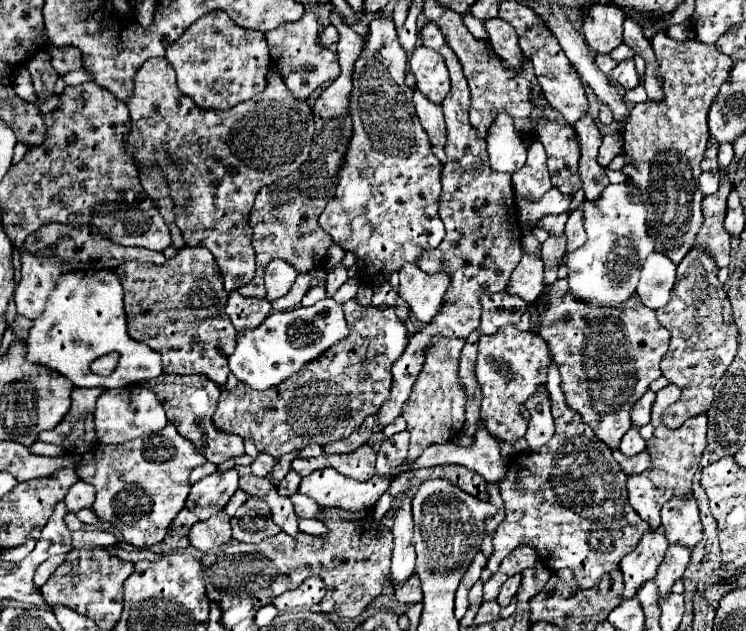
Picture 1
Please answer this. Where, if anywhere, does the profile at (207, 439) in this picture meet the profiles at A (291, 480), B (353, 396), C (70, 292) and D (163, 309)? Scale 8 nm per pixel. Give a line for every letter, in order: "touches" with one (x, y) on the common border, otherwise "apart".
A: apart
B: touches (218, 428)
C: touches (155, 378)
D: touches (194, 373)

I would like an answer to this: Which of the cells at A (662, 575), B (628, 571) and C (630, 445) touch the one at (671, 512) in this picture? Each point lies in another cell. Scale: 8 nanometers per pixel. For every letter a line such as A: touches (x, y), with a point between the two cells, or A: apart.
A: touches (682, 546)
B: touches (665, 535)
C: apart

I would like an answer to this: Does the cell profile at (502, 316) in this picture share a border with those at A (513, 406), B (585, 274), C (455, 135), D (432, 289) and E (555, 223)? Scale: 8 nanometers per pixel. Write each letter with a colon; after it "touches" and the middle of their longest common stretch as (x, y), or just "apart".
A: touches (498, 329)
B: apart
C: touches (481, 306)
D: apart
E: apart

